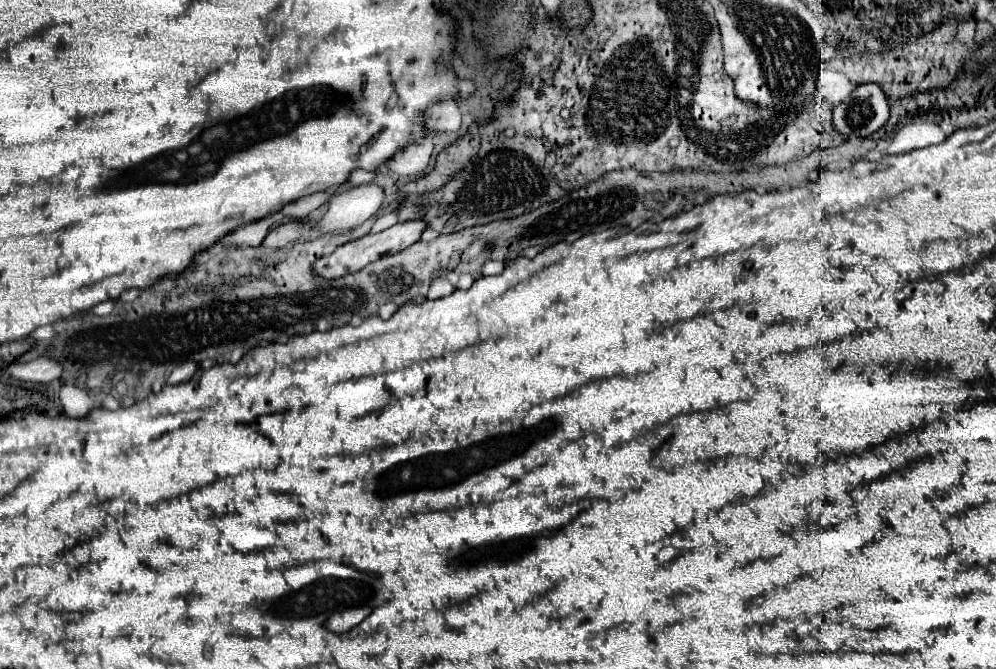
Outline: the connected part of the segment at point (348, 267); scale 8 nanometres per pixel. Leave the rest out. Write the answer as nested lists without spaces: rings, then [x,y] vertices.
[[[404,221],[404,223],[396,223],[394,227],[390,227],[390,229],[382,231],[382,233],[368,233],[368,235],[364,235],[360,239],[354,239],[350,243],[340,245],[332,255],[316,259],[314,265],[312,265],[312,273],[318,273],[320,277],[324,277],[328,281],[340,279],[340,277],[350,275],[350,273],[356,273],[356,271],[364,269],[368,263],[374,263],[374,261],[378,261],[382,257],[388,257],[392,253],[398,253],[398,251],[410,247],[412,243],[416,243],[420,239],[424,229],[426,229],[424,223],[420,223],[420,221]]]

